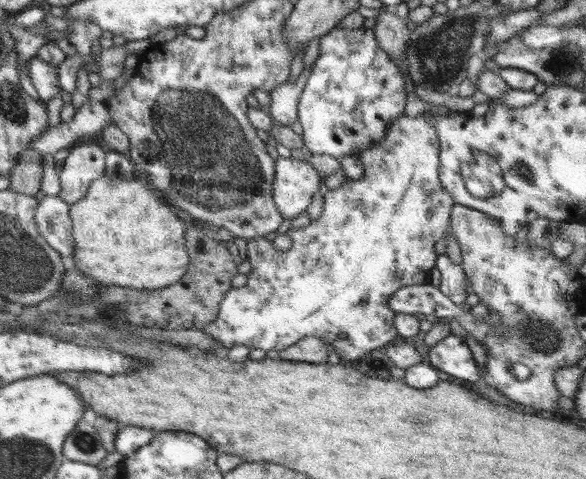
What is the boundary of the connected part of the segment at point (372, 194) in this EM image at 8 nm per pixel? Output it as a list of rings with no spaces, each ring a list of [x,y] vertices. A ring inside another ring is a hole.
[[[423,113],[418,117],[410,117],[406,114],[398,117],[394,124],[390,125],[386,132],[383,134],[382,140],[372,143],[369,147],[362,149],[358,154],[358,160],[364,164],[364,175],[358,180],[346,179],[338,188],[334,190],[327,190],[323,195],[324,197],[324,212],[320,214],[320,217],[312,221],[308,226],[299,228],[298,230],[289,230],[286,232],[292,239],[293,245],[288,251],[278,251],[273,245],[273,240],[267,240],[266,237],[258,237],[252,239],[247,244],[247,252],[245,254],[246,259],[252,265],[252,271],[247,274],[248,281],[246,285],[239,288],[231,288],[222,299],[219,306],[218,316],[210,324],[207,324],[202,329],[207,335],[210,335],[215,341],[219,342],[219,346],[216,346],[211,350],[200,350],[195,346],[183,346],[180,344],[173,344],[176,347],[180,347],[182,350],[186,350],[184,354],[190,356],[190,358],[210,358],[210,356],[225,355],[227,351],[234,346],[247,346],[250,350],[254,348],[261,348],[262,350],[277,350],[281,351],[289,346],[292,346],[295,342],[298,342],[304,337],[316,337],[323,340],[327,346],[328,342],[333,344],[334,350],[338,353],[341,359],[351,361],[353,364],[363,356],[363,354],[376,350],[381,346],[388,346],[389,342],[392,342],[399,334],[394,328],[394,312],[389,307],[388,299],[399,288],[408,285],[424,285],[429,282],[429,277],[432,268],[435,267],[437,261],[437,255],[434,251],[434,244],[444,237],[448,232],[449,218],[451,216],[452,208],[454,208],[453,198],[448,194],[441,185],[439,179],[439,140],[436,134],[436,129],[433,127],[433,118],[429,118],[430,114]]]

